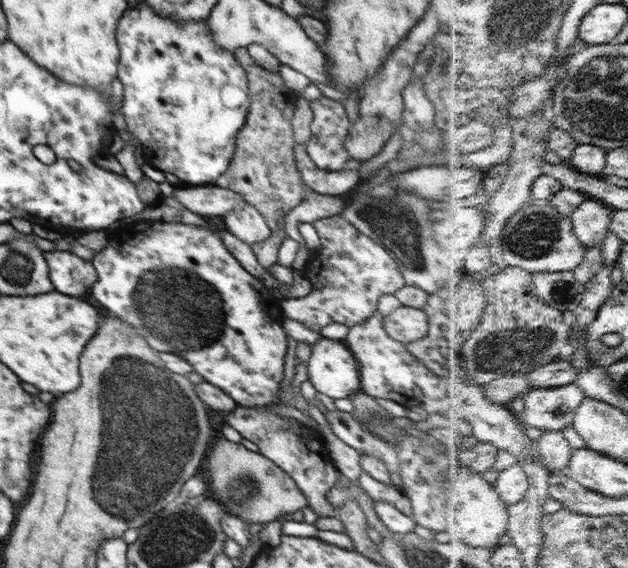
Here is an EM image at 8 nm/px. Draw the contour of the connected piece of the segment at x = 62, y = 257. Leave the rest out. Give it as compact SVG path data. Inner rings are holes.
M44 251L48 274L55 290L68 296L92 295L92 285L98 274L90 260L84 260L69 251Z

